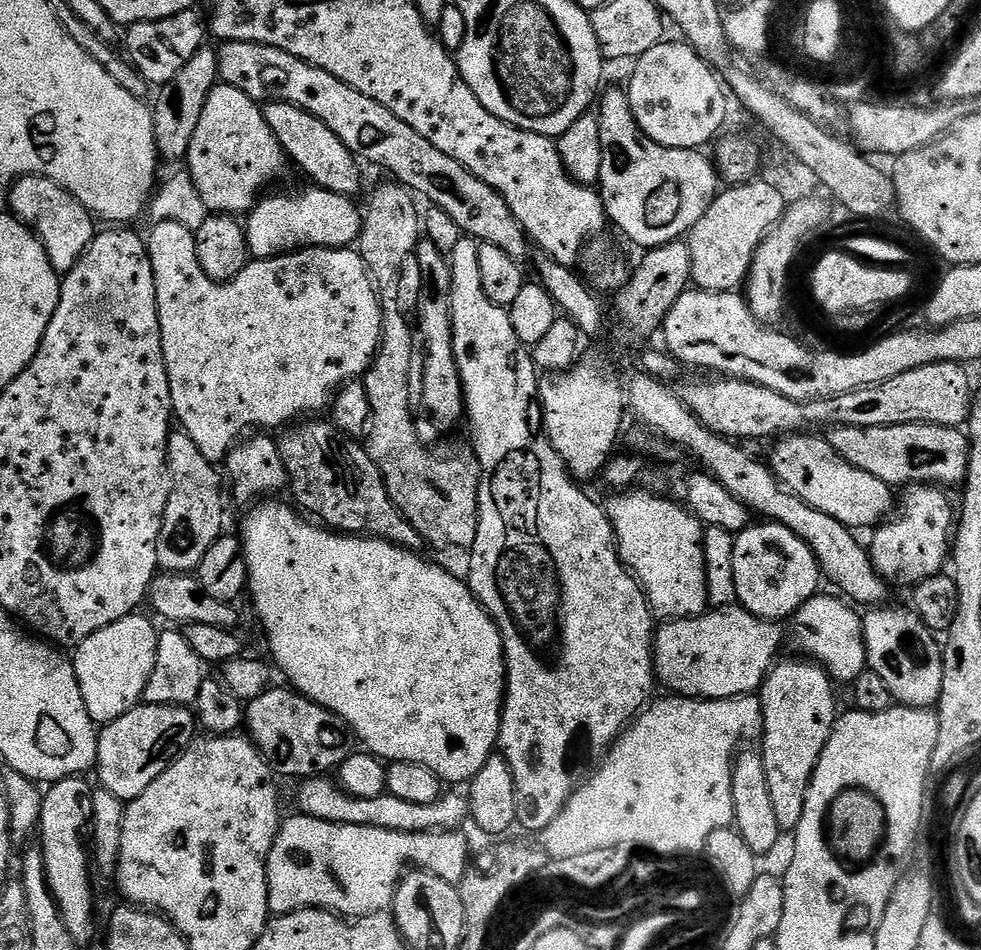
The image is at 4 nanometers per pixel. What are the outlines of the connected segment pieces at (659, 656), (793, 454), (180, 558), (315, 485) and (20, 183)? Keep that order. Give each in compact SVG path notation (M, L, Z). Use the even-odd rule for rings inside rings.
M731 602L725 608L713 607L701 616L672 618L654 632L654 676L672 694L691 696L697 700L733 700L735 696L755 693L777 663L784 632L779 623L764 620Z
M788 434L773 443L776 445L770 459L772 473L791 492L798 494L802 502L814 506L814 510L822 510L822 514L830 514L830 518L838 518L838 522L850 529L871 529L879 525L894 508L893 489L889 484L874 474L866 474L866 470L850 466L850 462L839 456L823 435L804 435L808 434Z
M174 430L168 435L168 481L172 485L158 538L158 562L165 573L195 573L199 569L202 558L206 558L206 550L210 550L210 546L214 546L214 542L225 531L224 492L220 489L222 476L221 473L220 476L216 473L216 468L217 465L213 461L202 458L202 450L194 446L194 438L190 438L190 434L186 434L183 430Z
M324 418L301 419L278 440L282 462L288 471L290 492L295 495L293 501L301 509L306 508L316 514L317 519L334 530L373 535L419 551L424 544L423 536L414 530L413 524L390 498L386 482L370 458L367 447L359 439L340 431L331 419L320 419Z
M22 176L9 188L12 188L8 192L11 215L36 233L56 272L70 271L98 235L97 221L92 213L78 202L78 198L74 198L74 194L62 190L58 182L50 182L50 178L45 176Z

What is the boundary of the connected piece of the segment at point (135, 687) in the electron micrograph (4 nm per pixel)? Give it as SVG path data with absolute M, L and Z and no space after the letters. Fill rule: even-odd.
M140 615L127 616L90 634L90 638L75 649L74 663L82 698L86 702L86 710L90 710L90 718L97 726L122 718L122 714L144 699L146 682L150 682L156 661L158 628Z

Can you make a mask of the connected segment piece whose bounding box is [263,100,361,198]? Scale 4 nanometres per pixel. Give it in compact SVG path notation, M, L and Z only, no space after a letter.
M273 100L263 105L264 117L274 130L274 138L282 146L285 157L292 160L309 176L311 183L317 188L324 188L328 192L337 192L340 196L355 197L355 192L360 188L360 168L357 157L344 145L342 138L326 126L314 114L302 110L293 104L287 104L281 100Z

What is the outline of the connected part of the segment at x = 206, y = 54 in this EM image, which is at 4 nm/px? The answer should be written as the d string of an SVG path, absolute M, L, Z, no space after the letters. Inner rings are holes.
M211 46L199 48L178 70L178 74L169 84L159 89L160 97L152 108L152 121L154 122L154 136L156 138L156 151L161 157L168 160L183 161L190 150L190 142L194 138L194 130L198 130L198 122L202 119L202 110L206 106L206 98L218 83L220 75L220 57L217 49Z

